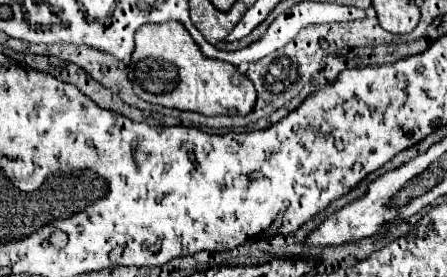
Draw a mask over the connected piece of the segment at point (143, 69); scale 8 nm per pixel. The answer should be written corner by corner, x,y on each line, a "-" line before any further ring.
180,22
144,24
136,32
136,48
128,66
128,78
138,98
204,116
246,116
254,110
256,90
250,78
222,60
206,58

